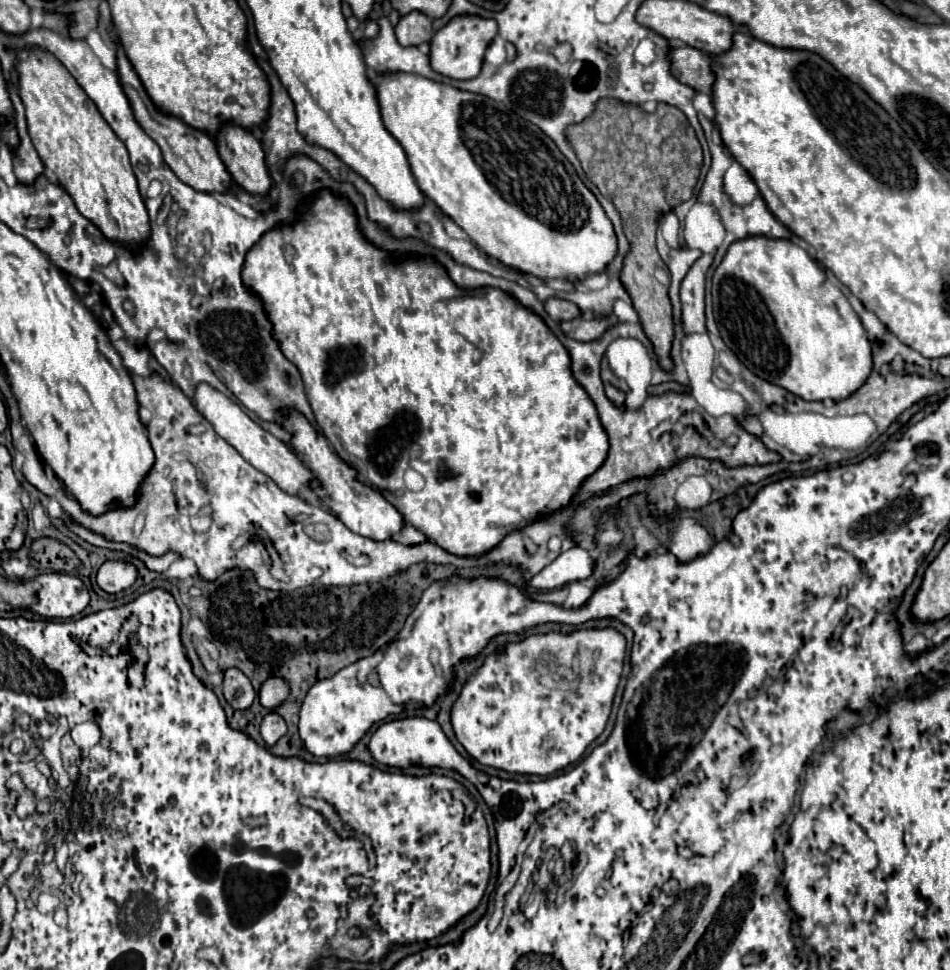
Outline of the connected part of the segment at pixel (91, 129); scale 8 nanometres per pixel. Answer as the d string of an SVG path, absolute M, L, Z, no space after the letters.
M32 47L24 61L16 61L16 71L18 93L26 109L28 135L48 173L68 191L78 211L98 225L108 239L138 249L148 239L150 225L124 143L52 53Z

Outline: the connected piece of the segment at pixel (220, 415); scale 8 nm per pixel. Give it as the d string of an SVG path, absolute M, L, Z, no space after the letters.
M196 385L192 403L196 403L198 413L214 427L214 431L228 441L252 467L256 467L258 471L262 471L264 475L268 475L280 489L284 489L286 493L298 495L300 485L308 485L308 481L314 477L300 461L300 457L296 453L290 451L290 447L282 441L278 441L272 433L264 431L256 421L252 421L246 411L234 403L230 397L226 397L224 393L220 393L218 389L214 389L212 385Z

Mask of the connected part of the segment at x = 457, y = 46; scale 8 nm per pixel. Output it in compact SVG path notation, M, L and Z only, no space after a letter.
M456 15L442 29L438 29L430 41L430 63L432 69L452 79L472 79L480 73L484 51L498 35L494 19L482 19L478 15Z

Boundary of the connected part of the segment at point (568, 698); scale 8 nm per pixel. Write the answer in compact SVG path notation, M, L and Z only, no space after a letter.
M612 627L530 635L518 643L506 643L504 651L484 657L482 667L468 677L458 699L452 703L450 721L456 739L478 763L508 773L549 776L564 769L566 765L576 763L586 747L604 731L620 681L624 655L626 639Z

